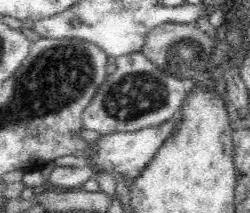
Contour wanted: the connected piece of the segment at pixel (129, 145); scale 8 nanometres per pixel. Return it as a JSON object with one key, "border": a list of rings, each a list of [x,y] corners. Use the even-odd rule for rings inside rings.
{"border":[[[171,118],[169,121],[153,127],[144,127],[139,131],[118,131],[102,135],[93,143],[89,143],[89,151],[81,158],[85,160],[85,166],[89,166],[96,176],[112,173],[115,177],[123,176],[125,180],[133,181],[143,171],[143,167],[155,157],[157,149],[175,131],[175,127],[177,119]]]}

